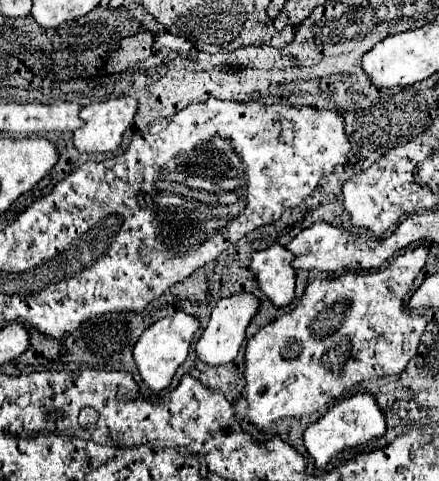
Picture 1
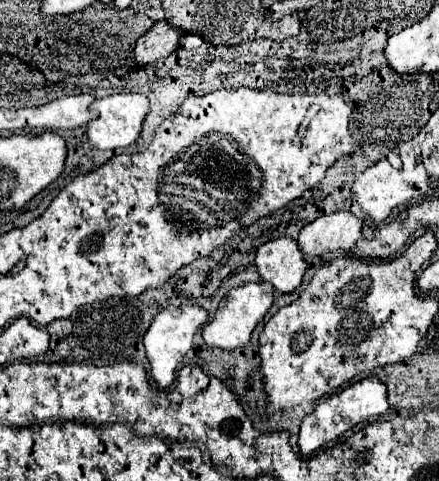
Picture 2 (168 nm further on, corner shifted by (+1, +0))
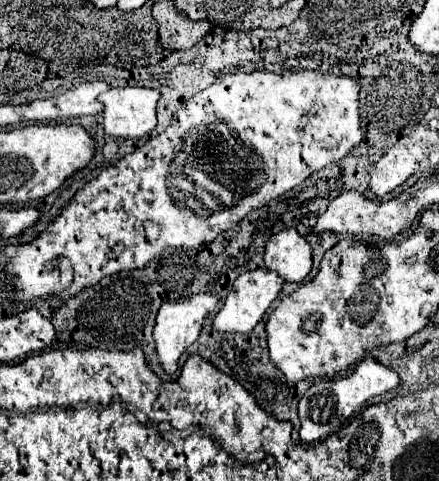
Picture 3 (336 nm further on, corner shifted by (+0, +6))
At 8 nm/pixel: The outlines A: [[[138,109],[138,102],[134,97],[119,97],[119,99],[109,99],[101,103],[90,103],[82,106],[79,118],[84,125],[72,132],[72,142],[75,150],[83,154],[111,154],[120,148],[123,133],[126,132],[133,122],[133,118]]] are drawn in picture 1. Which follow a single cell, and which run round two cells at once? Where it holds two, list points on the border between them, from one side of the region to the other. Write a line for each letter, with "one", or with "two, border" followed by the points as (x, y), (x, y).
A: one

